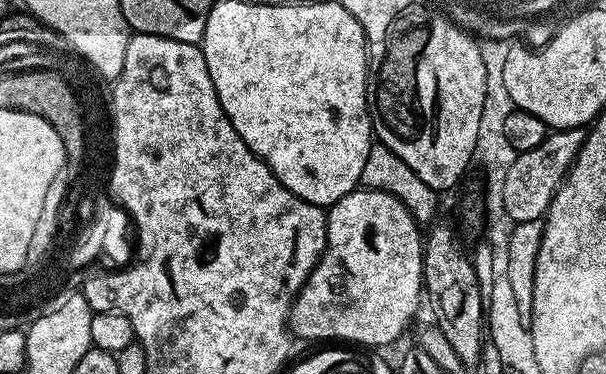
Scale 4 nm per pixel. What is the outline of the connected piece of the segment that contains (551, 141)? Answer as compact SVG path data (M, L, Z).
M583 128L555 130L548 133L546 140L537 144L537 148L517 154L505 179L505 207L515 223L538 222L546 215L553 196L566 178L571 165L575 163L585 139L587 139L587 130Z

